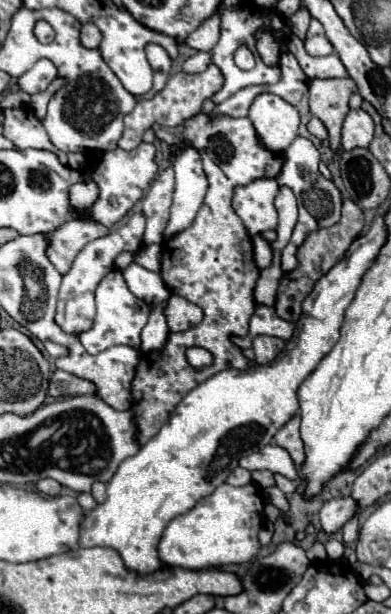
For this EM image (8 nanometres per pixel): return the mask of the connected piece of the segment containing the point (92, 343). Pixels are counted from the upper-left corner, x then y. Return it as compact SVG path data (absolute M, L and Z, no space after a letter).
M111 270L97 286L95 292L95 302L97 302L97 316L93 322L93 328L89 332L79 334L81 344L85 346L85 350L89 354L99 354L111 346L133 346L135 350L141 348L141 330L149 318L151 308L141 302L137 296L131 294L131 290L127 288L123 274L119 270Z

